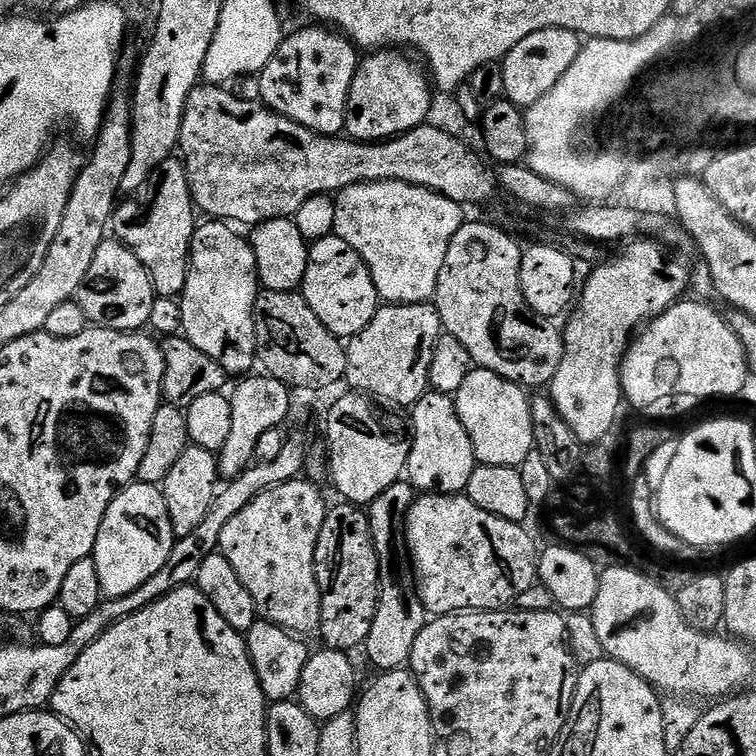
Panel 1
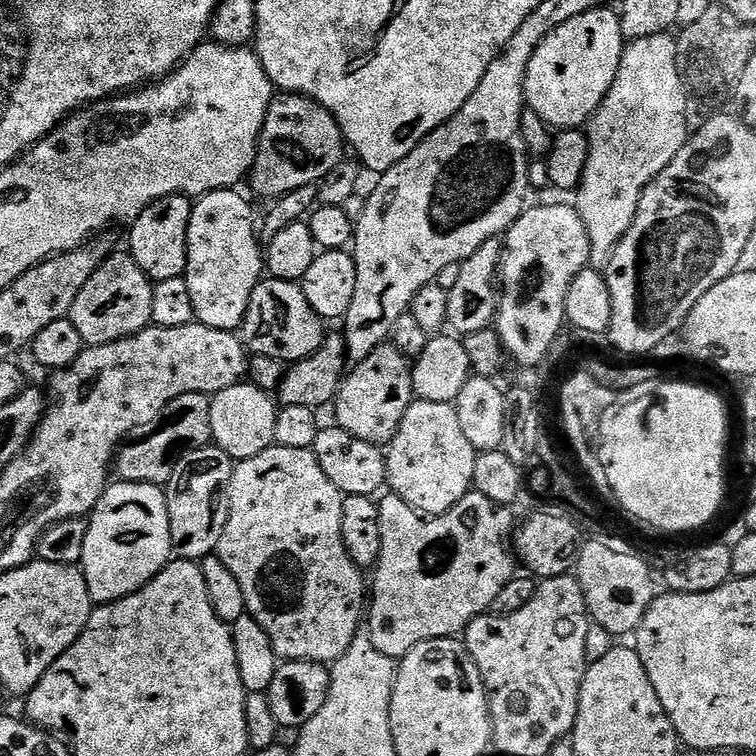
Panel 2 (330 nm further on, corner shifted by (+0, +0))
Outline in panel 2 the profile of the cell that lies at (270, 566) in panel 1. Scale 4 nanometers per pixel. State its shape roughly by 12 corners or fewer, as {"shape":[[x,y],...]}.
{"shape":[[312,449],[232,469],[215,555],[281,661],[366,616],[344,493]]}

